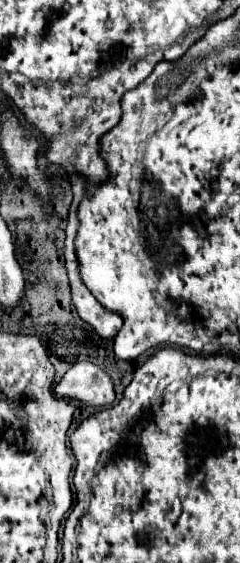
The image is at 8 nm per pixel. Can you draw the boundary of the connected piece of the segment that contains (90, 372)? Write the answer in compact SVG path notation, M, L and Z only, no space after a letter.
M76 362L52 392L58 398L78 400L86 406L110 406L116 398L110 376L92 362Z

